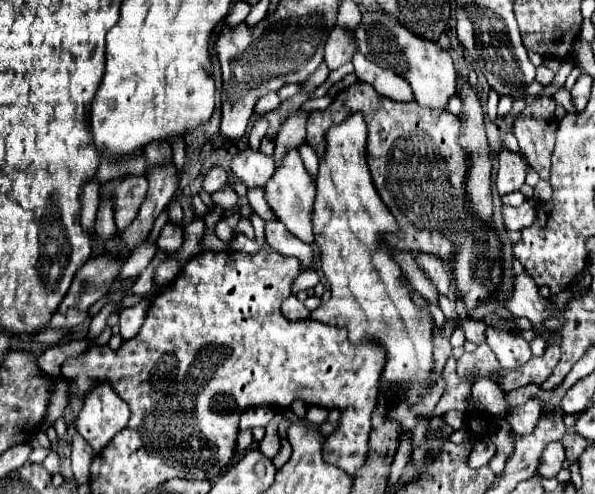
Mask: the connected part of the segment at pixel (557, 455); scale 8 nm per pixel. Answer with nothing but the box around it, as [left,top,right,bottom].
[538,442,566,478]

